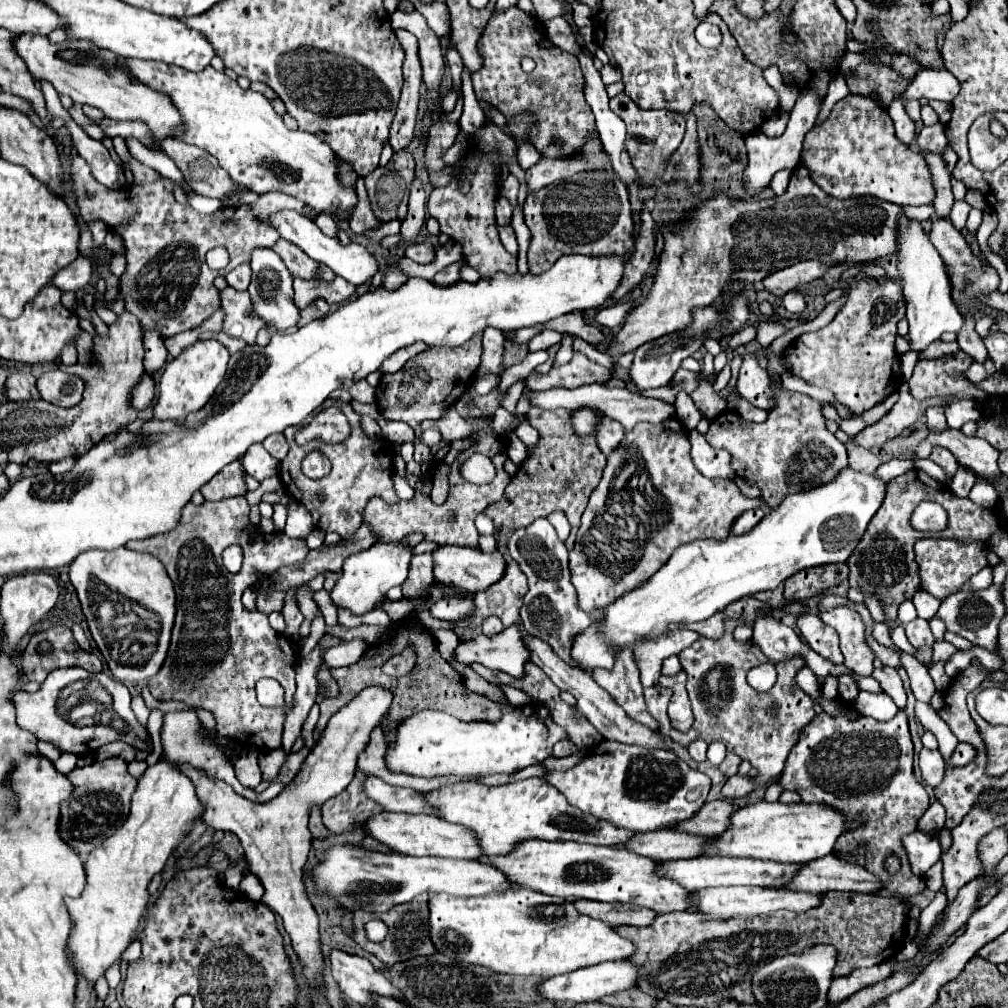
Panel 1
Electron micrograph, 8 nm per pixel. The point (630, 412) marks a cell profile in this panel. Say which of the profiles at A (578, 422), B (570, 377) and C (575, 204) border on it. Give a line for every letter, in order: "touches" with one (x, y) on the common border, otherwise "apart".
A: touches (591, 408)
B: touches (567, 387)
C: apart

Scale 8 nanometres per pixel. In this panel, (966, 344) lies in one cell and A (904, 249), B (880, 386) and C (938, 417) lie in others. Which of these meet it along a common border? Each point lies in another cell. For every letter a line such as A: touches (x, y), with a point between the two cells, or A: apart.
A: touches (964, 323)
B: apart
C: apart

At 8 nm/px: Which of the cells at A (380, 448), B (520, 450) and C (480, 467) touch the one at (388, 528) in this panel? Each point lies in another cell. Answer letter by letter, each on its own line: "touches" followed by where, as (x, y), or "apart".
A: touches (371, 498)
B: touches (506, 449)
C: touches (475, 483)

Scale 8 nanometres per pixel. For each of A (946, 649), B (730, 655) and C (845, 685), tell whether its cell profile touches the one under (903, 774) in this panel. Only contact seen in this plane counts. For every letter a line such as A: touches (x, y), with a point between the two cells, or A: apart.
A: apart
B: touches (794, 743)
C: touches (843, 699)

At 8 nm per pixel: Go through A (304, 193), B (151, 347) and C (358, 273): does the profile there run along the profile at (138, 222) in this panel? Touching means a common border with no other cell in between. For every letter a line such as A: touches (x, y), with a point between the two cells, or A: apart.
A: touches (285, 194)
B: touches (154, 330)
C: touches (280, 210)

